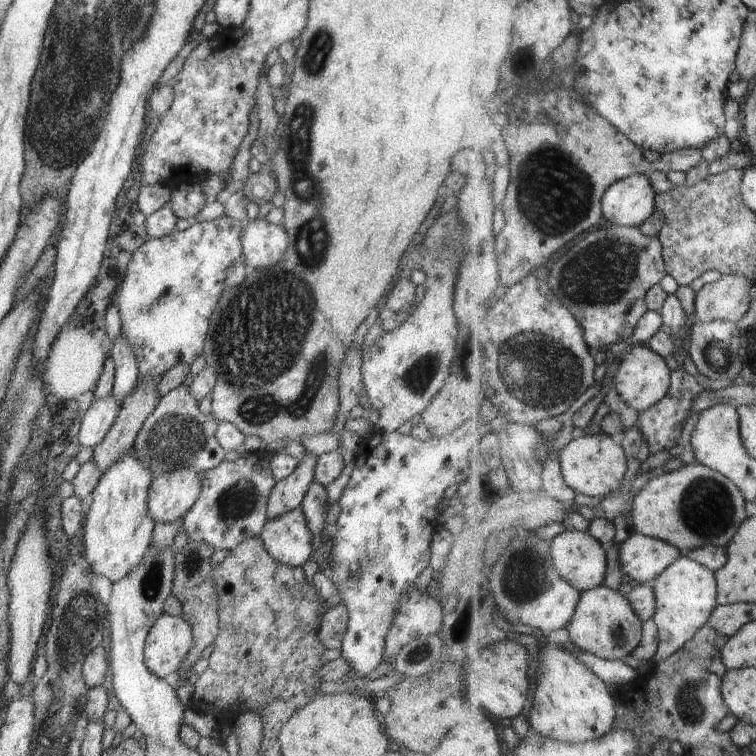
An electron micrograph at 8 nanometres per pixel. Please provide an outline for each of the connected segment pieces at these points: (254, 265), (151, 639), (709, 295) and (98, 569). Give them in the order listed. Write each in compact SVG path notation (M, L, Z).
M262 214L252 222L246 221L243 227L242 259L248 268L256 272L260 268L270 268L284 258L290 242L288 242L288 234L286 234L283 226L268 223Z
M160 615L148 632L143 657L146 668L160 680L172 681L184 664L194 634L183 617Z
M725 274L713 283L706 283L696 293L694 320L703 323L723 320L739 324L751 311L753 284L746 275L731 274Z
M128 450L102 473L90 494L91 504L82 538L84 561L89 570L98 576L106 576L112 584L128 576L150 547L155 522L148 514L147 498L152 479L152 472L132 454L132 450Z

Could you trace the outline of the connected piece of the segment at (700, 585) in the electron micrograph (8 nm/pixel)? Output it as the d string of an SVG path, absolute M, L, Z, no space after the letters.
M684 553L666 572L653 583L659 601L654 620L660 628L661 645L654 663L666 660L682 650L699 630L709 624L714 611L719 606L719 581L716 572L708 566L696 562Z

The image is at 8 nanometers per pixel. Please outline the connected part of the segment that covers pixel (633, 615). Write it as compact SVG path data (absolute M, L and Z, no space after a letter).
M602 585L583 593L583 599L568 630L578 649L591 652L600 658L624 660L643 643L644 620L632 608L631 600L627 596Z

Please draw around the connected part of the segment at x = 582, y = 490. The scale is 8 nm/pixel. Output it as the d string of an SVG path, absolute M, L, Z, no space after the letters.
M603 430L570 441L560 454L564 478L577 493L606 498L623 488L628 475L628 455L622 441Z

